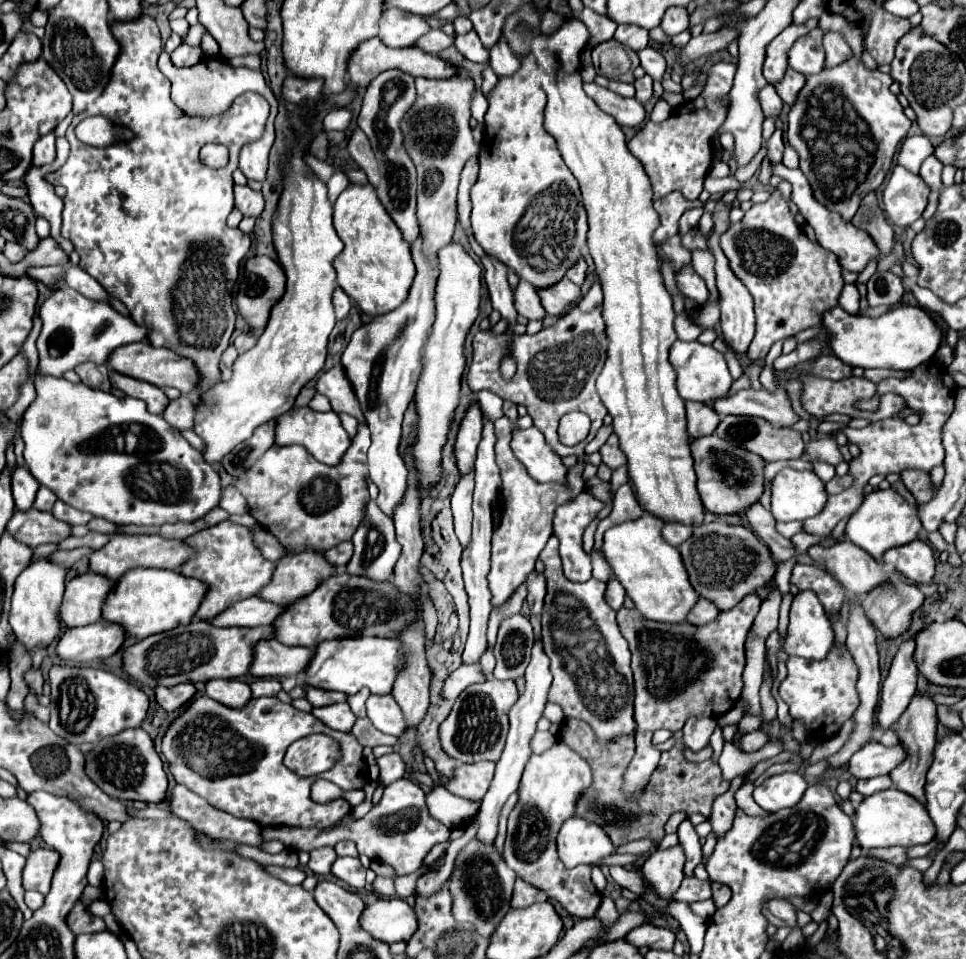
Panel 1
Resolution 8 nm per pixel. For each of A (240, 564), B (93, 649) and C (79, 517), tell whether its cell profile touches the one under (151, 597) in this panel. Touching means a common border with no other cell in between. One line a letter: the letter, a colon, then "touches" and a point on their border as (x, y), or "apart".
A: touches (200, 582)
B: touches (115, 624)
C: apart

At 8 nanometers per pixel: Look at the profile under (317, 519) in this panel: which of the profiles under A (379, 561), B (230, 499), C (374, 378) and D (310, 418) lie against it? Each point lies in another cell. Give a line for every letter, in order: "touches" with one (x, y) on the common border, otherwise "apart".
A: touches (362, 520)
B: touches (242, 496)
C: touches (368, 447)
D: touches (312, 454)

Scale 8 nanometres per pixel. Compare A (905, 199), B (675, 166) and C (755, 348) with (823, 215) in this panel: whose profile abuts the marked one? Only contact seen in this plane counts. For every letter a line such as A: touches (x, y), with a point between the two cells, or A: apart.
A: apart
B: apart
C: touches (830, 252)

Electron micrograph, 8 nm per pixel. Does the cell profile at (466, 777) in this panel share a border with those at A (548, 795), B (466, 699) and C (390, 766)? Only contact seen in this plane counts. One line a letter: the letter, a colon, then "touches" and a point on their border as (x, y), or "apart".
A: apart
B: touches (477, 762)
C: apart

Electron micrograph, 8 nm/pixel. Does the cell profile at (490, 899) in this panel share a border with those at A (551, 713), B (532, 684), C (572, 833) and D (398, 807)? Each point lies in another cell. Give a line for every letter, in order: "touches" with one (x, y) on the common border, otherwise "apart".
A: apart
B: touches (484, 841)
C: apart
D: apart

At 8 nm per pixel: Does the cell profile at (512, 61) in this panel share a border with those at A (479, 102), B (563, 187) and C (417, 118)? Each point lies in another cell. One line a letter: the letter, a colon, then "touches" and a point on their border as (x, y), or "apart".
A: apart
B: touches (514, 73)
C: apart

